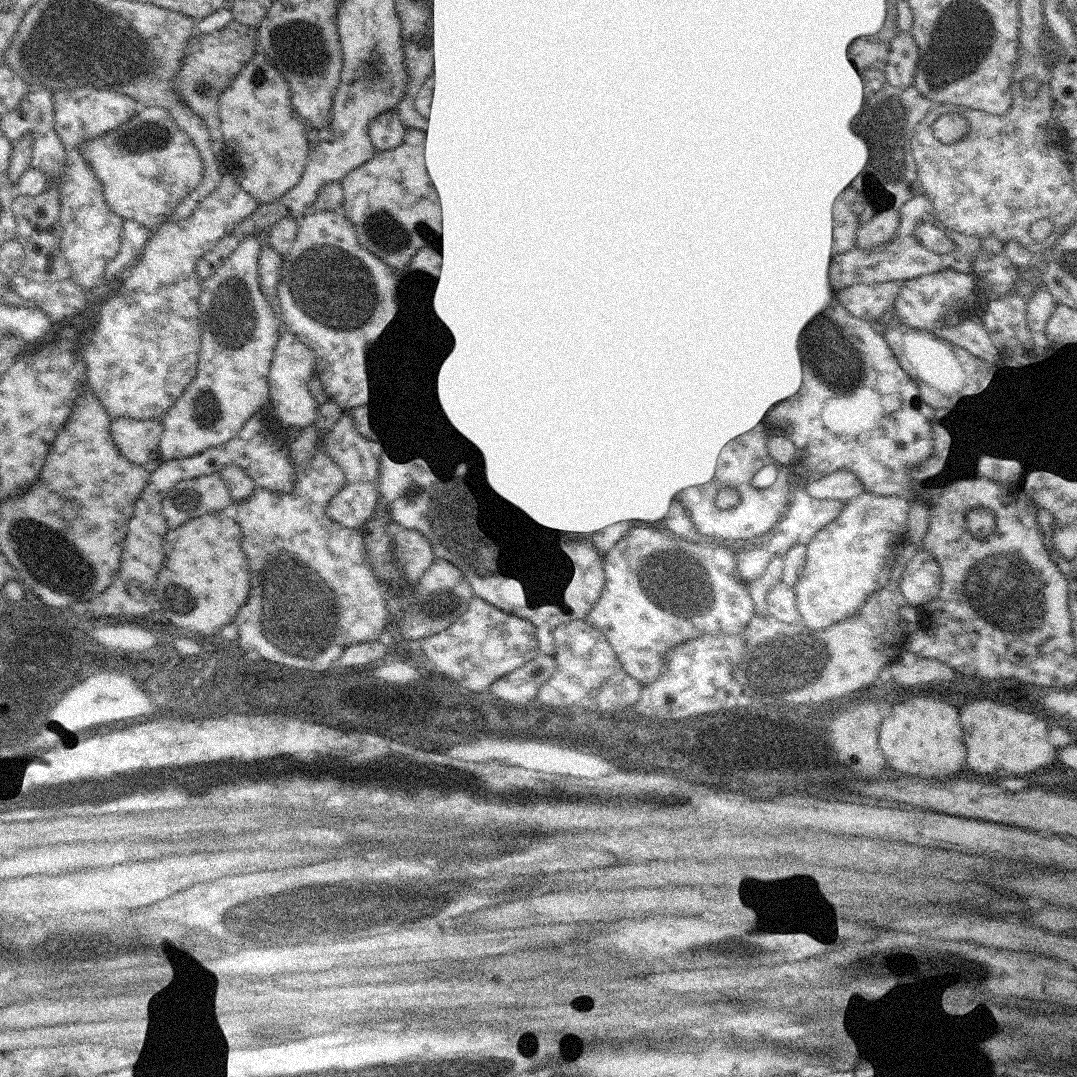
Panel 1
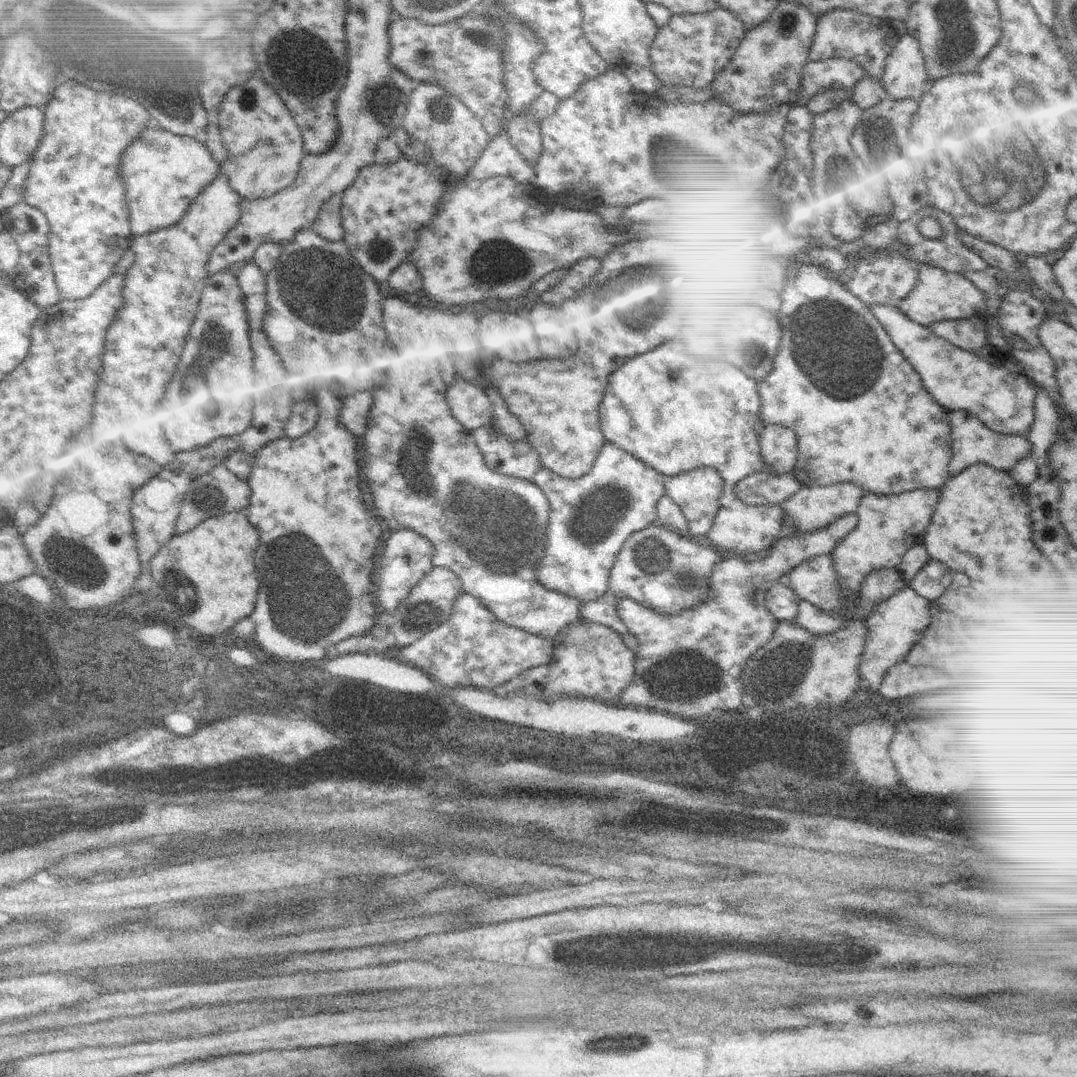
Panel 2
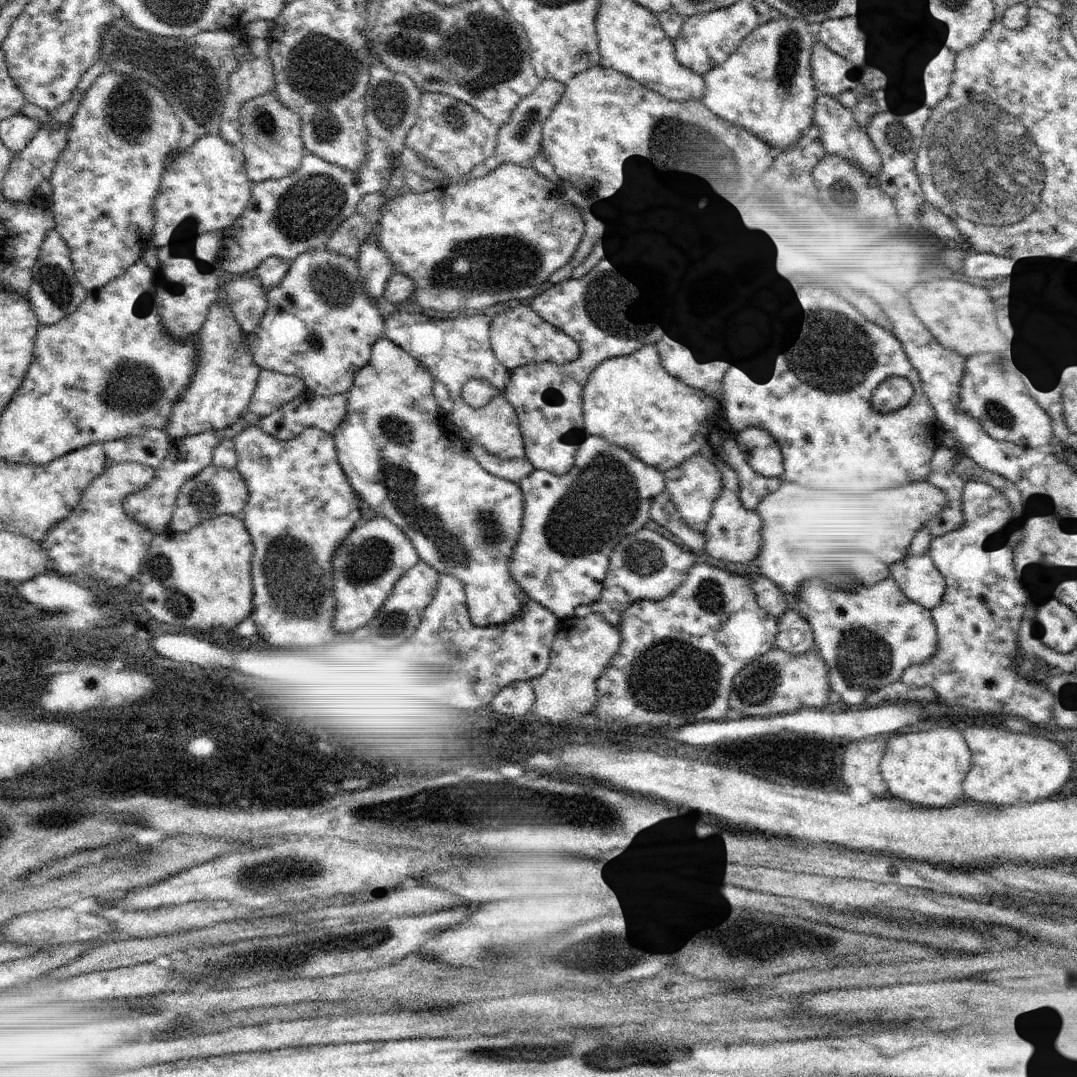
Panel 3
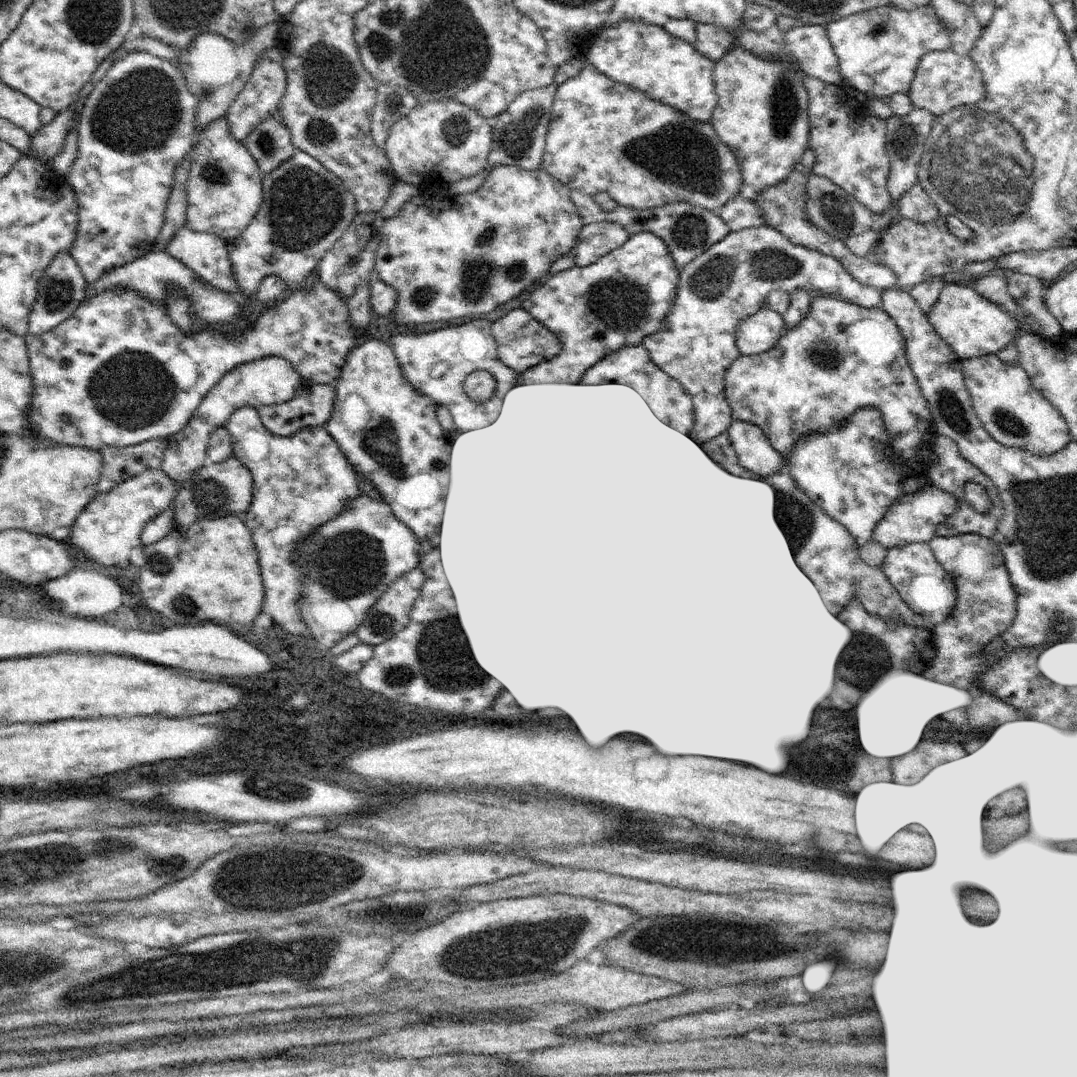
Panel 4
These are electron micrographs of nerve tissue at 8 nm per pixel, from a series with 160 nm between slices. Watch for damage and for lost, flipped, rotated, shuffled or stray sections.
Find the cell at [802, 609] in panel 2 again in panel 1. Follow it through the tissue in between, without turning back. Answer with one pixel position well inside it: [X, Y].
[850, 560]

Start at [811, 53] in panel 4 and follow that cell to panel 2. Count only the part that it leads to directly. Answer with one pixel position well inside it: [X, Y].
[838, 74]

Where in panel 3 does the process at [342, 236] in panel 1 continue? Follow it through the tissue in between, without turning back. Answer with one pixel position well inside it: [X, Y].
[319, 325]

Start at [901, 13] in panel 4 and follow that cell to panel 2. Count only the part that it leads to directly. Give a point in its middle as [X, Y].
[865, 39]

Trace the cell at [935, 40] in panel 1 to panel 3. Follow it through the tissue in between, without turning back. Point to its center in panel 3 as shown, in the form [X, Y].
[961, 14]

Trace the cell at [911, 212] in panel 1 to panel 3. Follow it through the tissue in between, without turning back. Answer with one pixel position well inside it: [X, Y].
[987, 266]

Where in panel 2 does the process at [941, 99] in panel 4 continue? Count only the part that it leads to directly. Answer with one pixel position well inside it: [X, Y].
[904, 76]

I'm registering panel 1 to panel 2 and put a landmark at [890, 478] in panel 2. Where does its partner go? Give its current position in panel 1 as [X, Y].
[881, 481]

